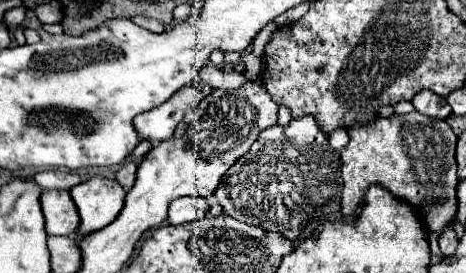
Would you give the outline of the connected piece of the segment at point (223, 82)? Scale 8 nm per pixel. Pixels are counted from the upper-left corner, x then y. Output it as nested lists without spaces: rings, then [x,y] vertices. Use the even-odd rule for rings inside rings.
[[[207,64],[201,70],[201,80],[207,82],[211,88],[239,88],[247,82],[243,72],[223,72],[213,64]]]

